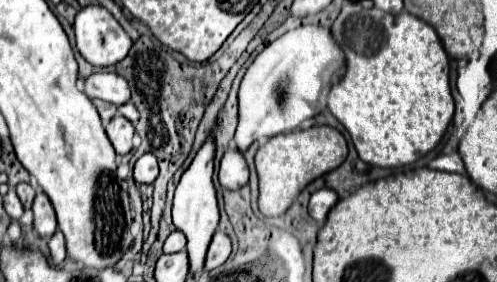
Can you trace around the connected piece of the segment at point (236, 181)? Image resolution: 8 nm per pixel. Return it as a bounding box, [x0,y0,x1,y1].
[218,143,250,191]

